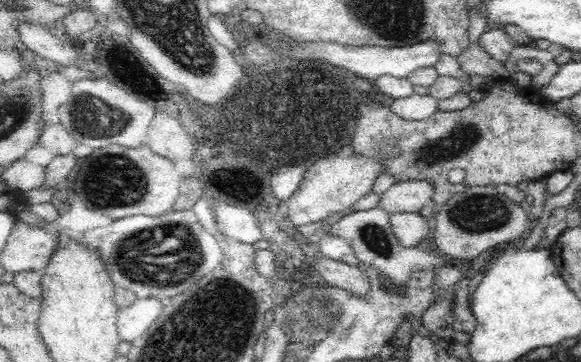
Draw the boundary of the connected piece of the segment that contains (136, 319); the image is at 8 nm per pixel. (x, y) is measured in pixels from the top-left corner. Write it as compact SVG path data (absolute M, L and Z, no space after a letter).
M136 298L129 308L118 311L117 330L120 341L131 342L144 335L161 314L165 302L158 298Z

